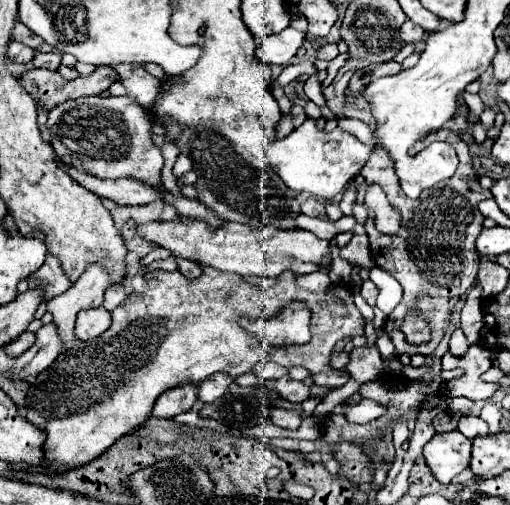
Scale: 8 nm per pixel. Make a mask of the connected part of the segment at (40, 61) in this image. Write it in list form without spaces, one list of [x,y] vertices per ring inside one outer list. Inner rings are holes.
[[[52,51],[52,53],[36,53],[36,57],[32,59],[32,67],[56,71],[60,67],[60,59],[62,59],[62,55],[58,51]]]

